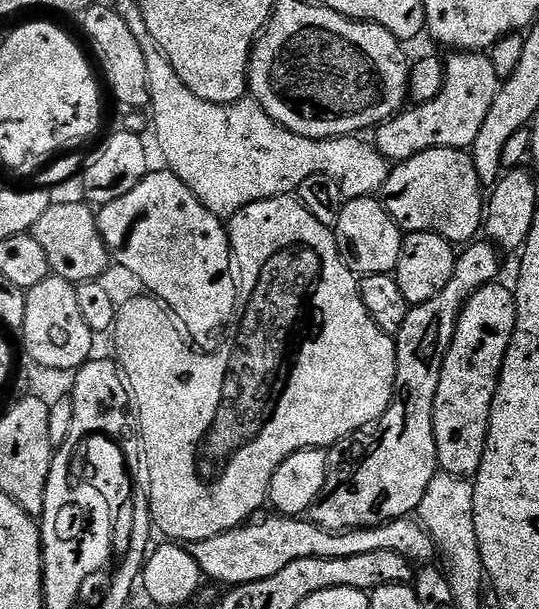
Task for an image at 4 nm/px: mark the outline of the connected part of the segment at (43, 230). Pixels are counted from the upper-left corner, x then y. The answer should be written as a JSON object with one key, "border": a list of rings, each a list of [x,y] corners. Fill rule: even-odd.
{"border":[[[57,200],[38,223],[31,229],[34,239],[38,239],[42,251],[46,251],[46,259],[55,276],[71,281],[73,285],[81,285],[83,281],[98,281],[110,266],[110,254],[106,243],[99,238],[98,223],[93,206],[83,200]],[[76,237],[93,237],[93,241],[76,241]]]}

